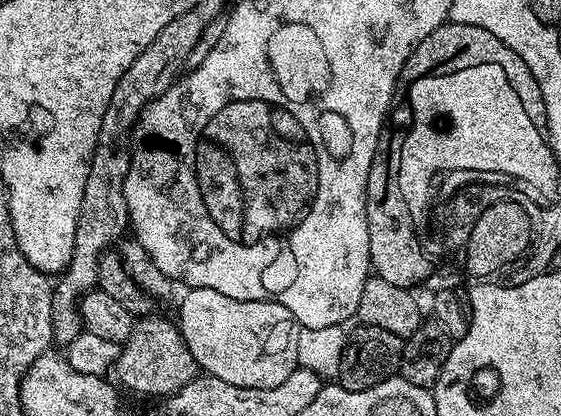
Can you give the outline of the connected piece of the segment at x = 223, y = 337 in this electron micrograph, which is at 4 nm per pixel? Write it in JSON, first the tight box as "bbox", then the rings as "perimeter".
{"bbox":[178,287,301,389],"perimeter":[[[193,287],[183,293],[178,318],[180,335],[201,372],[222,377],[222,381],[230,381],[230,385],[242,385],[246,389],[274,389],[282,385],[290,373],[298,370],[298,333],[301,326],[286,305],[273,303],[270,299],[238,301],[218,293],[218,289],[201,287]]]}

